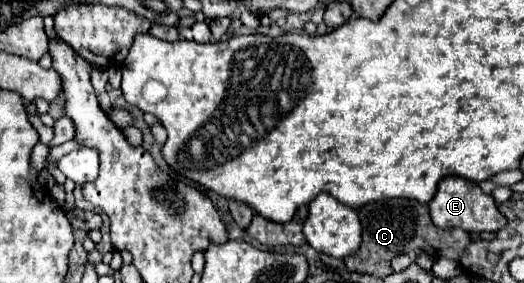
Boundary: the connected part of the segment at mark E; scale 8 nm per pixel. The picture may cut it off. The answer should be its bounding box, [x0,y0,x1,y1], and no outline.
[428,176,506,232]

